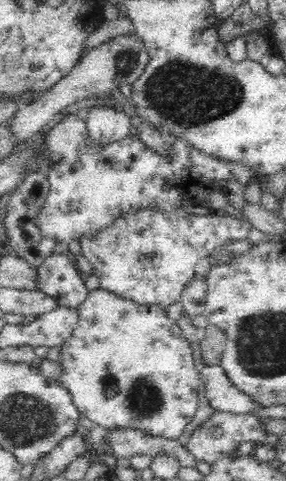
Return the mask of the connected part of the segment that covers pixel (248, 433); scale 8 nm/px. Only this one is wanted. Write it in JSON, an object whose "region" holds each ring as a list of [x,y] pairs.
{"region":[[[215,410],[207,421],[197,426],[194,432],[189,435],[189,441],[187,441],[185,447],[195,456],[196,461],[206,461],[213,464],[221,455],[237,449],[241,443],[263,443],[266,434],[266,431],[260,425],[259,418],[252,413],[235,414]]]}

